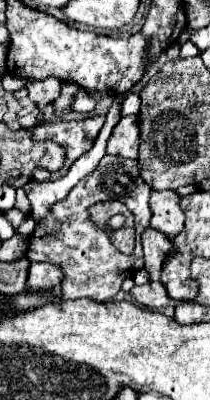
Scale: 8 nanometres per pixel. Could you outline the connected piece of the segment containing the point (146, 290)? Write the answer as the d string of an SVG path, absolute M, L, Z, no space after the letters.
M146 283L146 285L136 285L132 287L130 295L134 297L136 303L148 307L148 309L160 309L160 307L176 307L184 301L176 301L168 295L168 291L164 289L162 283Z

